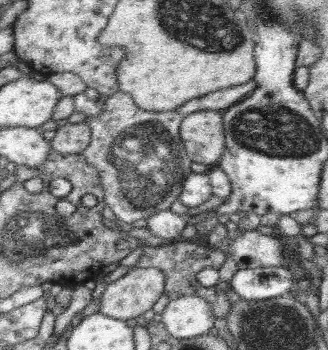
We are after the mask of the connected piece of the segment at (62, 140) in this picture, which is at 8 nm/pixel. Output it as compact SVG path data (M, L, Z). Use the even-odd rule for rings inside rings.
M67 123L56 130L56 135L50 142L50 147L61 154L82 153L91 140L91 129L88 124Z

